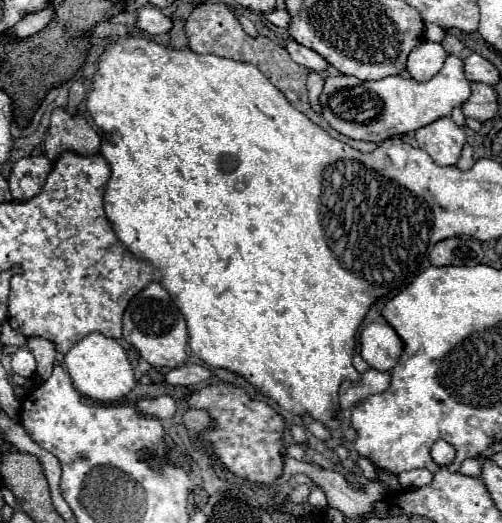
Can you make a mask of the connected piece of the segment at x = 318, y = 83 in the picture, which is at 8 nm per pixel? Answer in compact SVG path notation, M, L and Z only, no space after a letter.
M312 71L312 73L308 75L308 97L310 97L310 105L312 105L312 109L314 109L316 113L322 111L320 101L318 101L322 89L324 89L324 79L322 79L318 73Z

